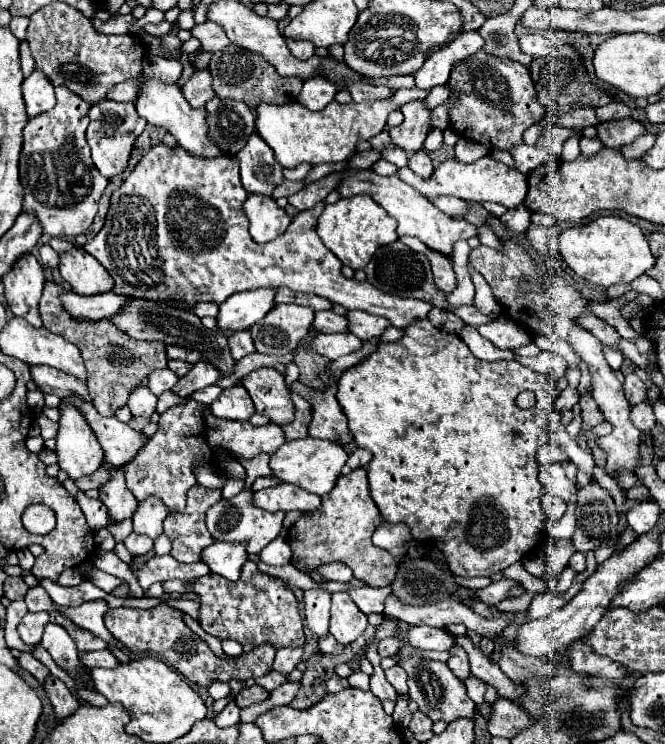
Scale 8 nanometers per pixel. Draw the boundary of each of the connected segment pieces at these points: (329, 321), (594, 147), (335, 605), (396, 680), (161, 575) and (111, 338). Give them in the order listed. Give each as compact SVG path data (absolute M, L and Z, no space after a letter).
M321 310L315 312L315 322L313 326L317 328L317 332L347 332L349 330L349 320L345 316L335 314L333 310Z
M581 136L581 152L583 152L585 156L593 156L593 154L597 154L601 148L603 148L601 140L597 140L597 138L585 138L585 136Z
M335 592L331 600L329 634L335 636L343 646L355 642L368 626L367 615L363 614L347 592Z
M393 666L393 668L385 670L385 678L397 690L397 694L405 694L407 692L407 676L405 676L403 668Z
M155 556L155 558L147 560L143 566L139 566L133 574L135 574L137 582L141 584L141 588L147 590L153 582L165 582L165 580L173 580L173 578L193 582L197 576L209 574L209 568L205 568L205 564L201 564L201 562L181 564L173 556Z
M45 282L45 290L39 300L39 314L43 326L49 332L73 342L81 350L87 368L87 384L89 394L93 396L93 406L97 408L97 412L101 412L101 416L115 416L115 412L127 404L129 394L153 370L167 366L165 344L133 340L131 336L125 336L125 332L115 328L109 320L73 320L73 316L69 316L69 312L61 308L61 292L65 292L63 286L55 282Z

